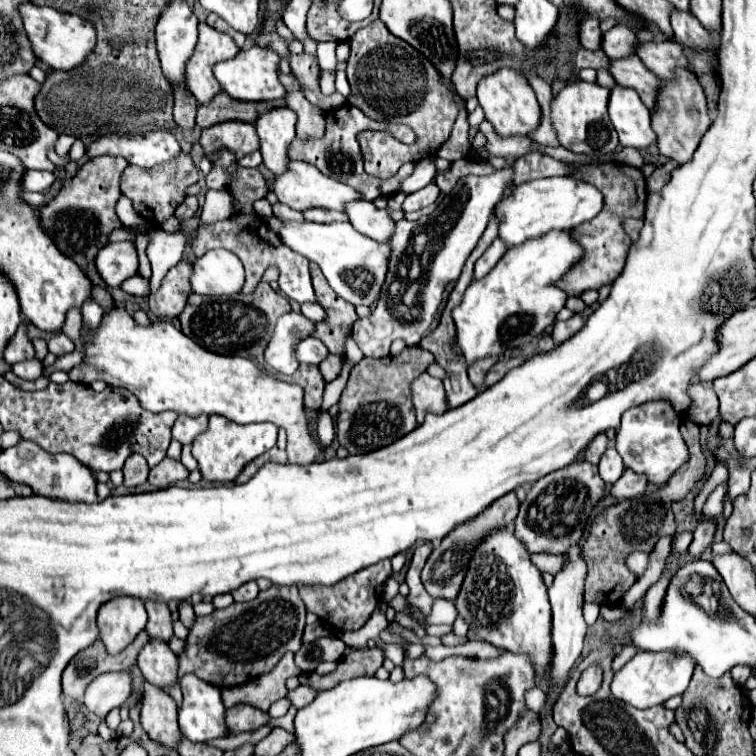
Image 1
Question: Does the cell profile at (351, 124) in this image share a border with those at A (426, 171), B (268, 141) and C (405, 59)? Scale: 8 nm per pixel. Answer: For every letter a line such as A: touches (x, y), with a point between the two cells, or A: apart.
A: touches (401, 183)
B: touches (288, 149)
C: touches (362, 162)

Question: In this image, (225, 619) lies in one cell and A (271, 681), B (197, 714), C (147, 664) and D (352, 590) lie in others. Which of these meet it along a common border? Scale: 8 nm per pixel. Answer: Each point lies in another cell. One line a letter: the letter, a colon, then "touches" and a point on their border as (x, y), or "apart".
A: touches (262, 674)
B: touches (202, 679)
C: touches (178, 667)
D: touches (301, 599)

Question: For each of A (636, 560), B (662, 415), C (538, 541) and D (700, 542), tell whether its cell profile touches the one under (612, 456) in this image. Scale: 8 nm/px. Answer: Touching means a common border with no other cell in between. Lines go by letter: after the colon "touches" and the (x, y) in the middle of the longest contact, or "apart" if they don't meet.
A: apart
B: touches (620, 456)
C: touches (601, 477)
D: apart

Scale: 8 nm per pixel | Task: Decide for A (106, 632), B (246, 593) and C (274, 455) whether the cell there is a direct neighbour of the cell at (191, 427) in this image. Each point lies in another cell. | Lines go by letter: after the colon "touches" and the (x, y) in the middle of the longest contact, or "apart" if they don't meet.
A: apart
B: apart
C: apart

